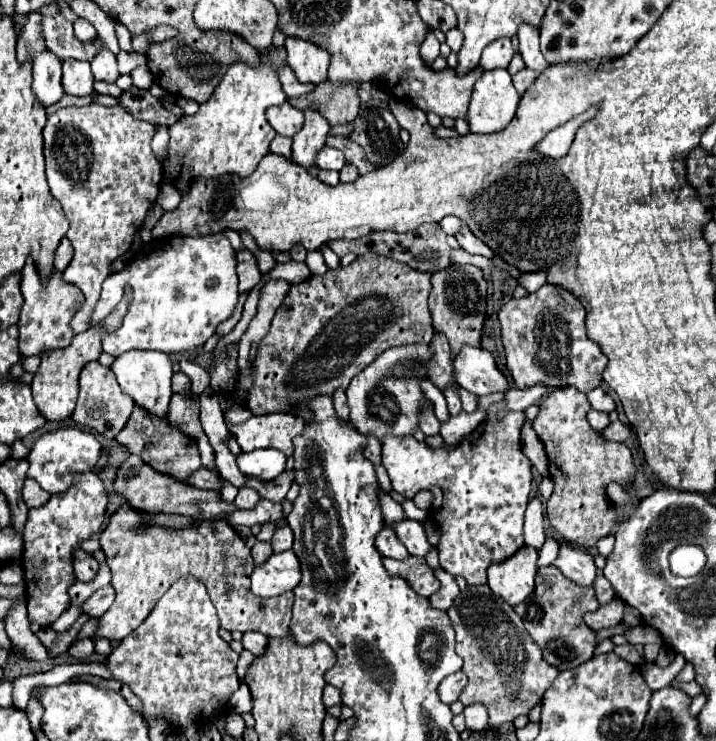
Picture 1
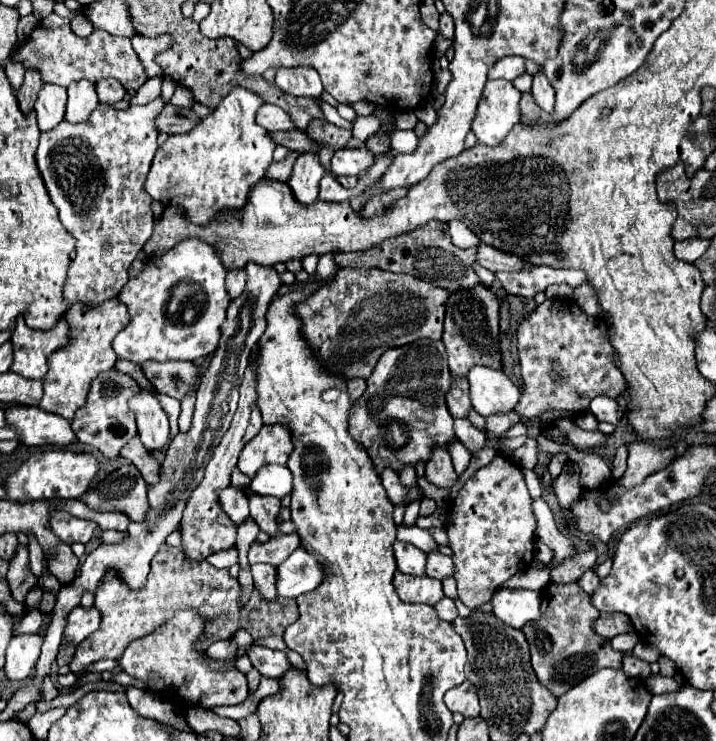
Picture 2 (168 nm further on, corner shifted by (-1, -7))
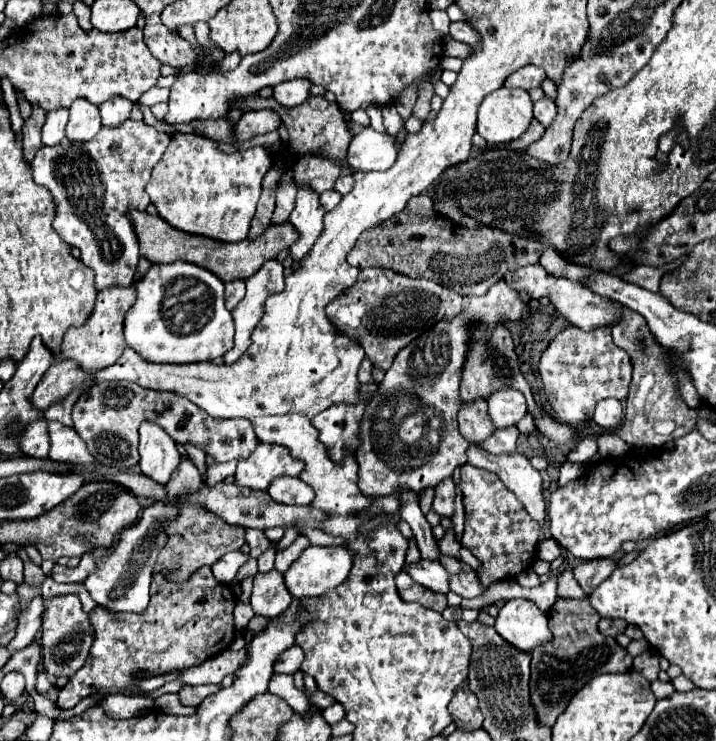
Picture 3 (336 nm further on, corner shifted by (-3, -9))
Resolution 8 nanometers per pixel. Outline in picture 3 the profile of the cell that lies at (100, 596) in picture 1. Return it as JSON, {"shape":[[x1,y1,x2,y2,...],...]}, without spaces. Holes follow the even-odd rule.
{"shape":[[55,595,43,601,41,621,41,661,45,671,53,677,71,677,83,667,93,643,93,627,89,615,81,609,79,595]]}

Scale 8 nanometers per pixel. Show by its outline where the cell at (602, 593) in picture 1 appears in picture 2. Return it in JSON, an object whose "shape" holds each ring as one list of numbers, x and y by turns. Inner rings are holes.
{"shape":[[589,569,589,571,585,571,585,573,583,573,583,577,579,579,579,585,581,585,581,589,583,589,585,593,593,595,593,591,599,587,599,577,595,575,595,571,593,571,593,569]]}

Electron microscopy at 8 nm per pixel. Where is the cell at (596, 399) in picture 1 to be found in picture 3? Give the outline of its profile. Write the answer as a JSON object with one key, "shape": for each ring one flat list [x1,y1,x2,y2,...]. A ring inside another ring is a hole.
{"shape":[[605,399,597,405,593,421,603,429,615,429,623,421,623,407,617,399]]}

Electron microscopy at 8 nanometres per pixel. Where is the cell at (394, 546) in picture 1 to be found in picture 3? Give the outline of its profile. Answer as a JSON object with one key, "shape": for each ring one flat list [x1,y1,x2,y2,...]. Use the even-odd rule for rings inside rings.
{"shape":[[419,561,407,567,407,573,421,583,423,587,435,593,449,593,449,573,443,569,441,563,435,561]]}

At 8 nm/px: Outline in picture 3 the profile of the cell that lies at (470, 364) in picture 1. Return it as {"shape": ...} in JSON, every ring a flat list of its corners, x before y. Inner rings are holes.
{"shape":[[503,389,493,393,489,399,489,415,497,429,507,429,519,423,519,419,527,413,527,403,521,391,515,389]]}

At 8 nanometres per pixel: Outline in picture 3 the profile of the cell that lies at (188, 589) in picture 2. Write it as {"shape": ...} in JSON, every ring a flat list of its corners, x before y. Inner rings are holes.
{"shape":[[201,567,189,579,189,583,179,587,171,581,165,581,163,577,155,577,151,585,151,603,145,609,145,613,112,612,101,607,93,609,89,613,89,619,95,629,95,641,89,653,89,661,85,661,85,665,59,691,57,705,61,705,63,709,73,709,83,697,97,693,97,689,105,689,107,693,125,691,129,687,135,687,139,679,163,675,173,669,201,665,205,659,215,657,217,653,223,653,233,643,233,637,235,637,233,609,235,609,233,589,225,583,215,581,211,567]]}

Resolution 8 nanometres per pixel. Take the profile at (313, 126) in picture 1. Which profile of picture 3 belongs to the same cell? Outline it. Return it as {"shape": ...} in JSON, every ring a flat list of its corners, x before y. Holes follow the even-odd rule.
{"shape":[[299,189,295,209,289,217,291,225,299,233,299,239,291,245,291,257,295,261,301,261,301,257,309,253,313,243,321,235,323,215,325,215,325,209,321,207,317,193,313,193,311,189]]}

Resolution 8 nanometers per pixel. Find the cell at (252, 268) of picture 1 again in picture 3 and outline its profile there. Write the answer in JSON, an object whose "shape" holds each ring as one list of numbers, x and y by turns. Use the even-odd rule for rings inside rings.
{"shape":[[245,281,225,283,225,305,229,311,233,311,243,297,245,297]]}

